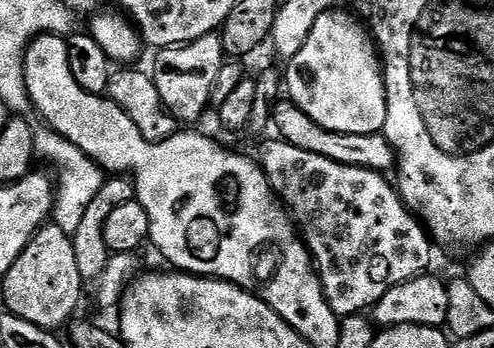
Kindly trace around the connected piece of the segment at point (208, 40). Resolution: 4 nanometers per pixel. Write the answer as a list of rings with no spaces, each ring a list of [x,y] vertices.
[[[217,33],[205,34],[184,46],[159,49],[157,54],[152,77],[160,100],[179,123],[194,124],[190,122],[196,121],[205,112],[206,106],[211,105],[212,88],[216,84],[216,76],[220,76],[224,61],[221,37]]]

